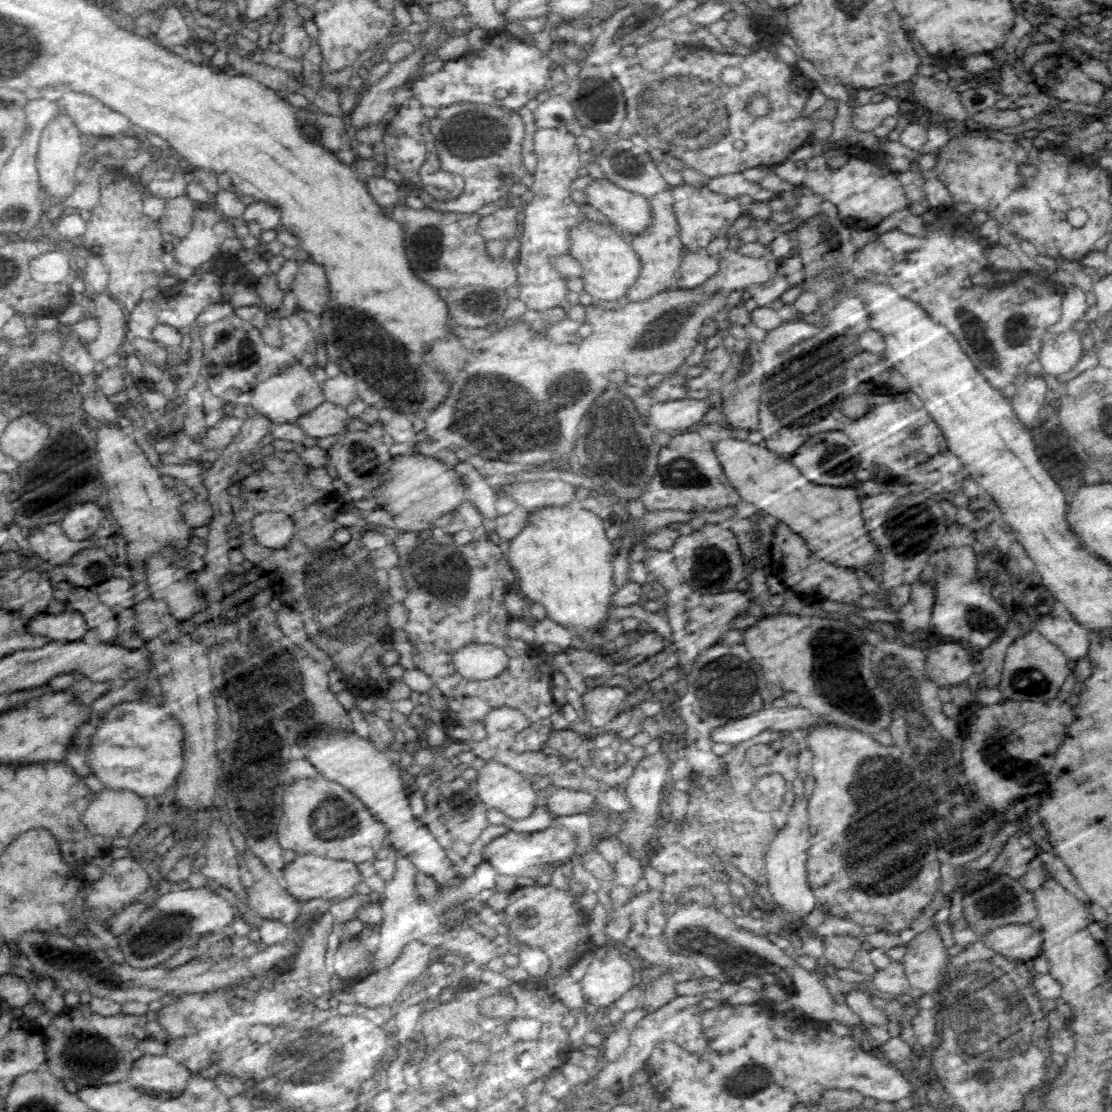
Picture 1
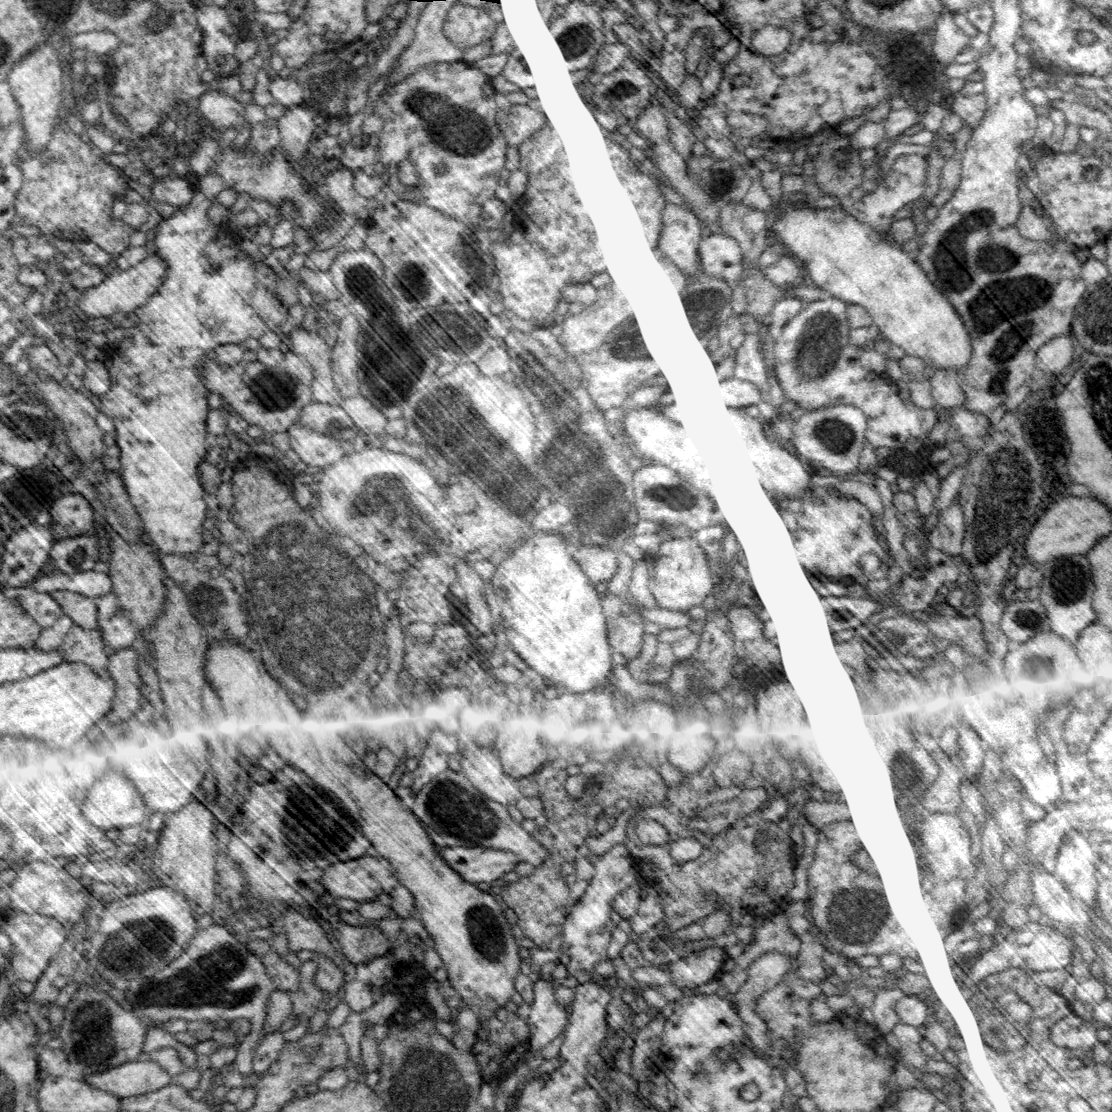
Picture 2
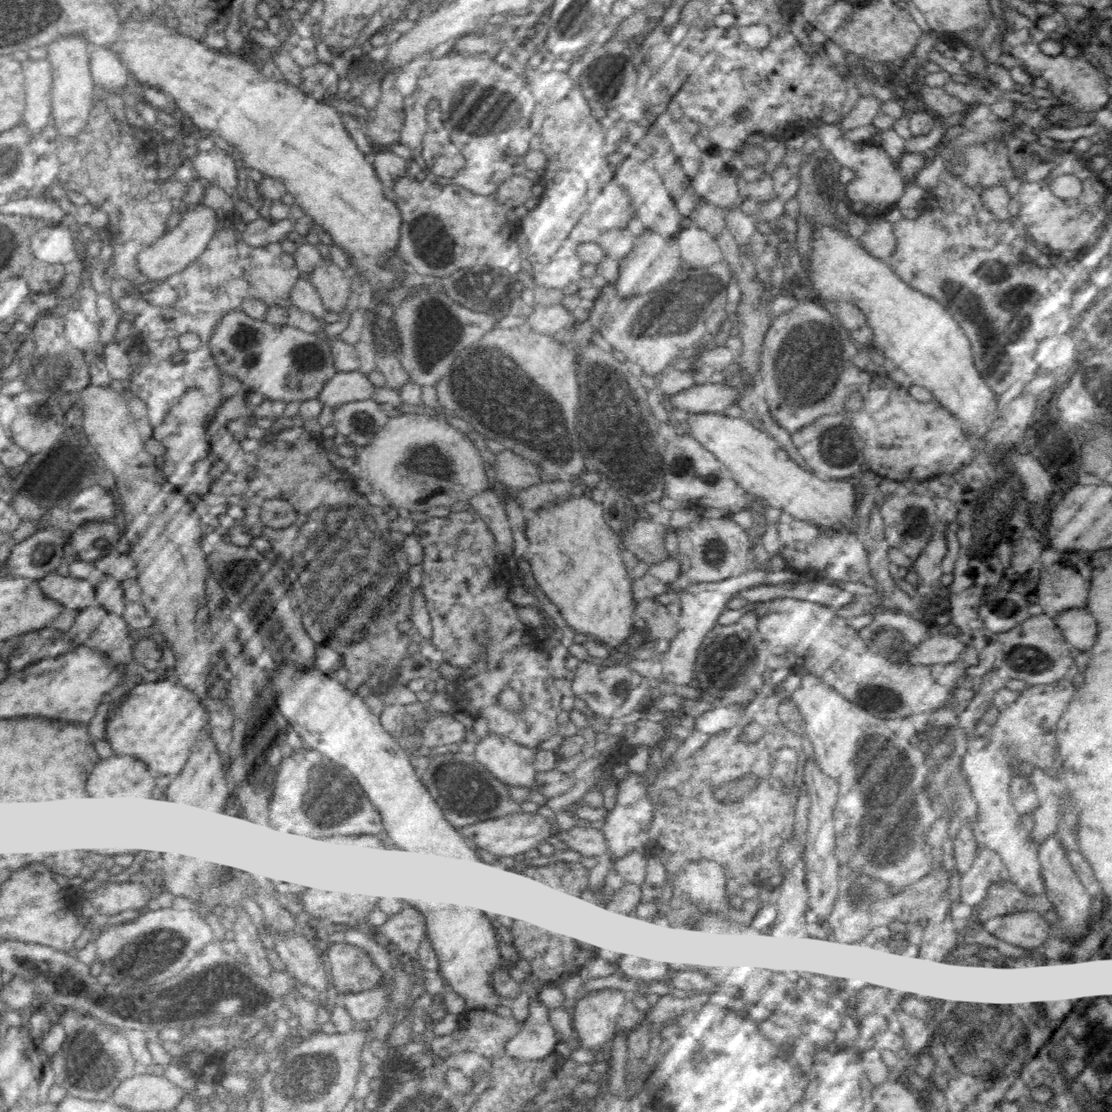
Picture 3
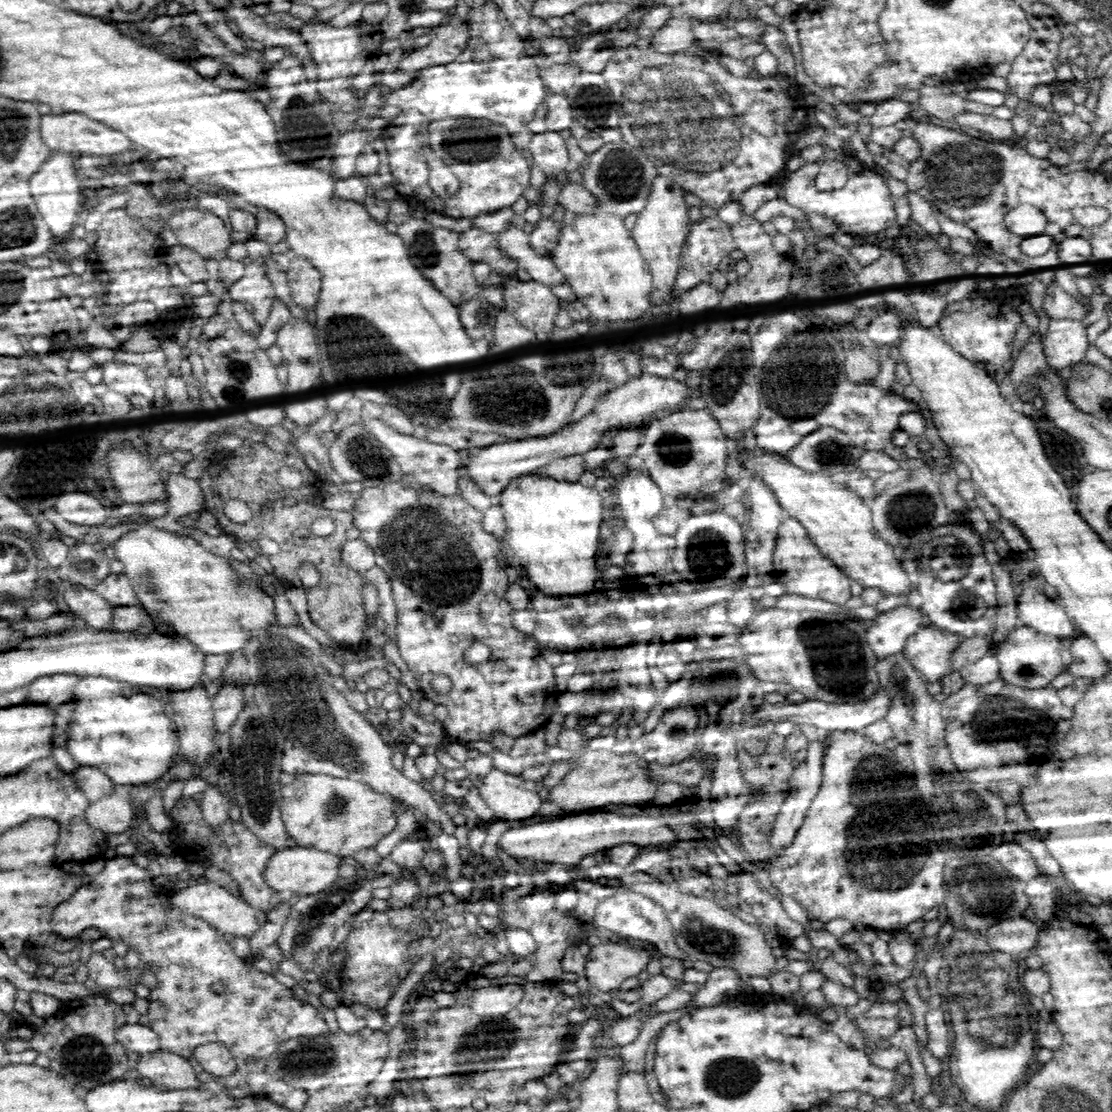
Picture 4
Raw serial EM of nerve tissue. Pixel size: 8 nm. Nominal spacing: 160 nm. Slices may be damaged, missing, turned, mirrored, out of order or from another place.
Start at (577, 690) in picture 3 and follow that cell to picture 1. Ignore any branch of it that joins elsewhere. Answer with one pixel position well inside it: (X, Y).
(602, 706)

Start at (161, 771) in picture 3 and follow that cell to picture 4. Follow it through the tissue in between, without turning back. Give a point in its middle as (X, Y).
(113, 726)

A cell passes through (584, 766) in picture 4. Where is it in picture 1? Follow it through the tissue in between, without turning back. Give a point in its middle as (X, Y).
(563, 803)

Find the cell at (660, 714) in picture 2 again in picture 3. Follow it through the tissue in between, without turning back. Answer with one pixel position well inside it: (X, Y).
(702, 603)

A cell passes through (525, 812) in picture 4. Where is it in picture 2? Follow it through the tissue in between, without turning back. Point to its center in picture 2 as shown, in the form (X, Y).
(482, 767)

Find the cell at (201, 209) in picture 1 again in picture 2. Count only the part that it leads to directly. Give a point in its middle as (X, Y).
(125, 292)

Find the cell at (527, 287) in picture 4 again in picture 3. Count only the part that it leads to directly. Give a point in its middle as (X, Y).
(579, 197)

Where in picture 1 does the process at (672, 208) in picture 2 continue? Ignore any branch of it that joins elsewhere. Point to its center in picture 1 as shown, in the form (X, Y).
(632, 212)

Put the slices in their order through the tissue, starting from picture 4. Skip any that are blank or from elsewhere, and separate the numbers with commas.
4, 1, 3, 2

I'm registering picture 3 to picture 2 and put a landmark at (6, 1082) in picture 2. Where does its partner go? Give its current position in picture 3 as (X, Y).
(3, 1098)

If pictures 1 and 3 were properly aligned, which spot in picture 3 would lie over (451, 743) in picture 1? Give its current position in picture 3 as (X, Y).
(454, 723)

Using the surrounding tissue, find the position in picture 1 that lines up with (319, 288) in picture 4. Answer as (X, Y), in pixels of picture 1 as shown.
(317, 274)

